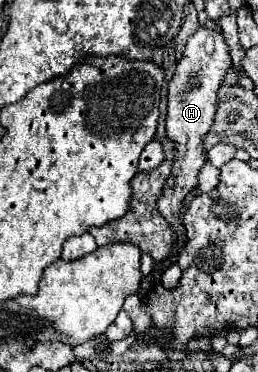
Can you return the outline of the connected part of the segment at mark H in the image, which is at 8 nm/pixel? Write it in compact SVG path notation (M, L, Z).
M201 26L187 42L183 58L177 62L173 80L169 82L167 90L167 136L177 142L177 158L175 158L175 174L167 180L167 190L163 192L163 198L159 198L159 212L175 226L177 232L177 244L173 250L181 250L185 244L185 230L179 224L179 212L183 198L195 188L197 184L197 174L201 166L205 164L207 154L201 148L201 140L207 134L207 128L213 124L213 114L215 114L215 104L217 104L217 90L231 68L231 56L229 56L229 46L225 42L225 36L221 30L205 28Z

